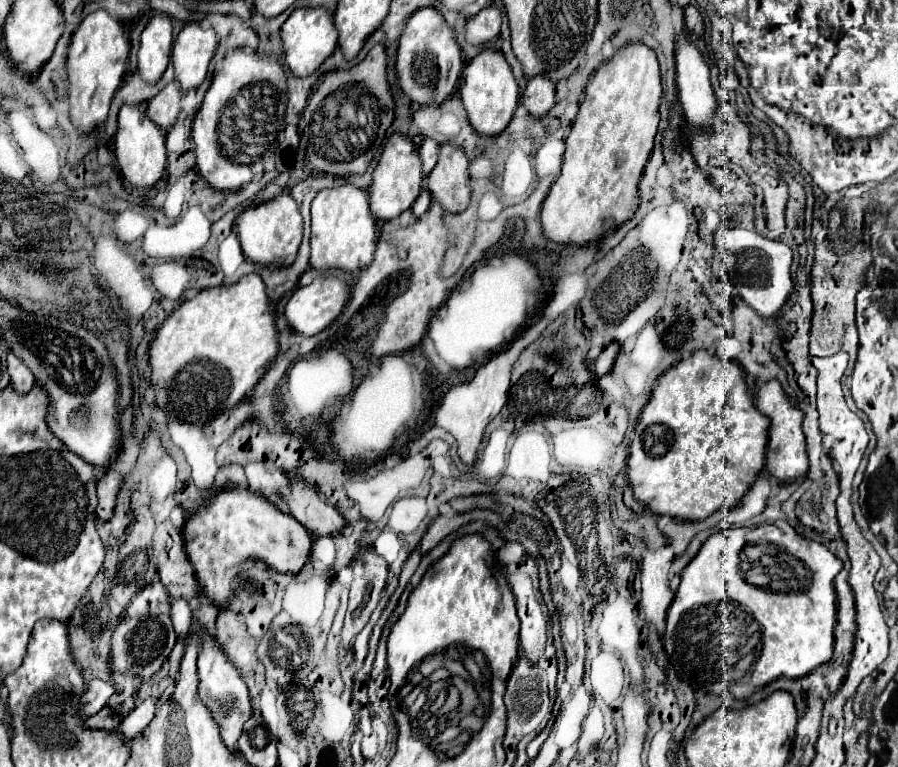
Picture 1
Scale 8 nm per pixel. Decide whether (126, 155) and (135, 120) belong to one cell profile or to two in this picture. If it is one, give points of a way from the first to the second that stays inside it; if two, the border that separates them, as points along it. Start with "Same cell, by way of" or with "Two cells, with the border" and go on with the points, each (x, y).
Same cell, by way of (138, 140)

